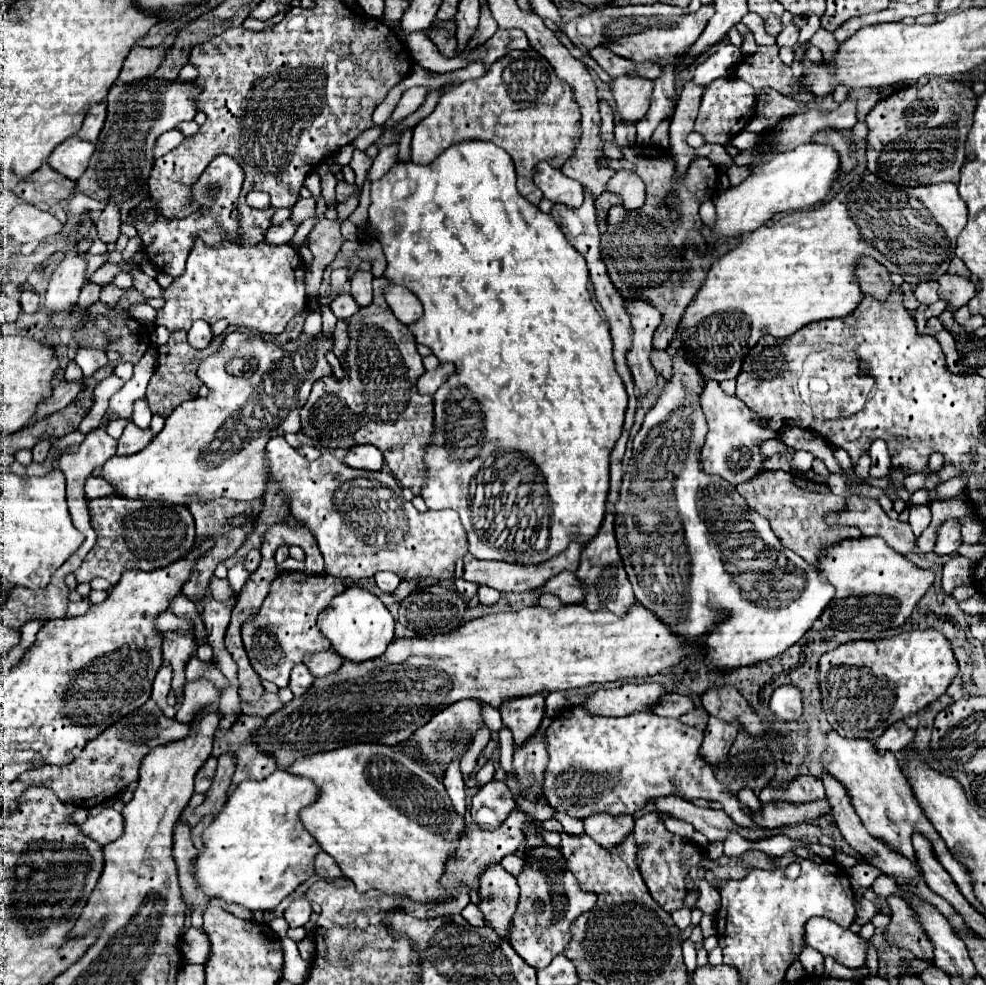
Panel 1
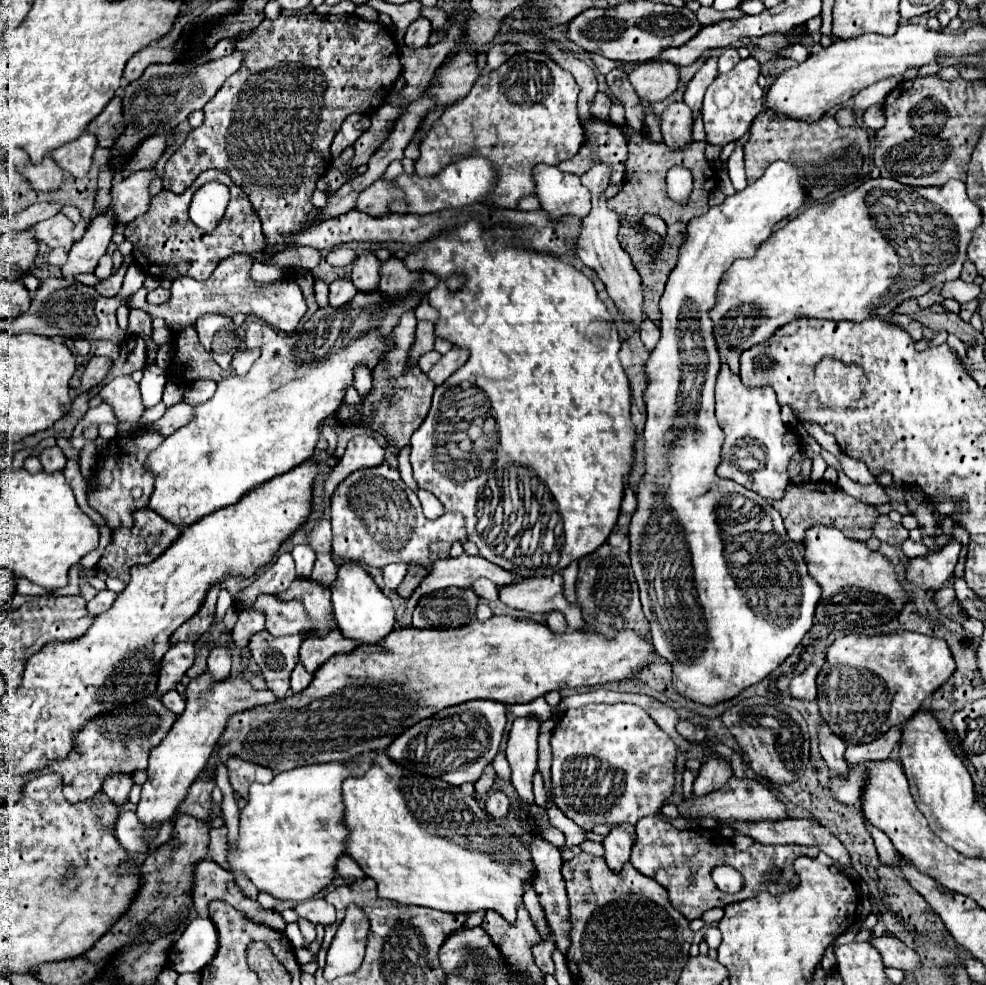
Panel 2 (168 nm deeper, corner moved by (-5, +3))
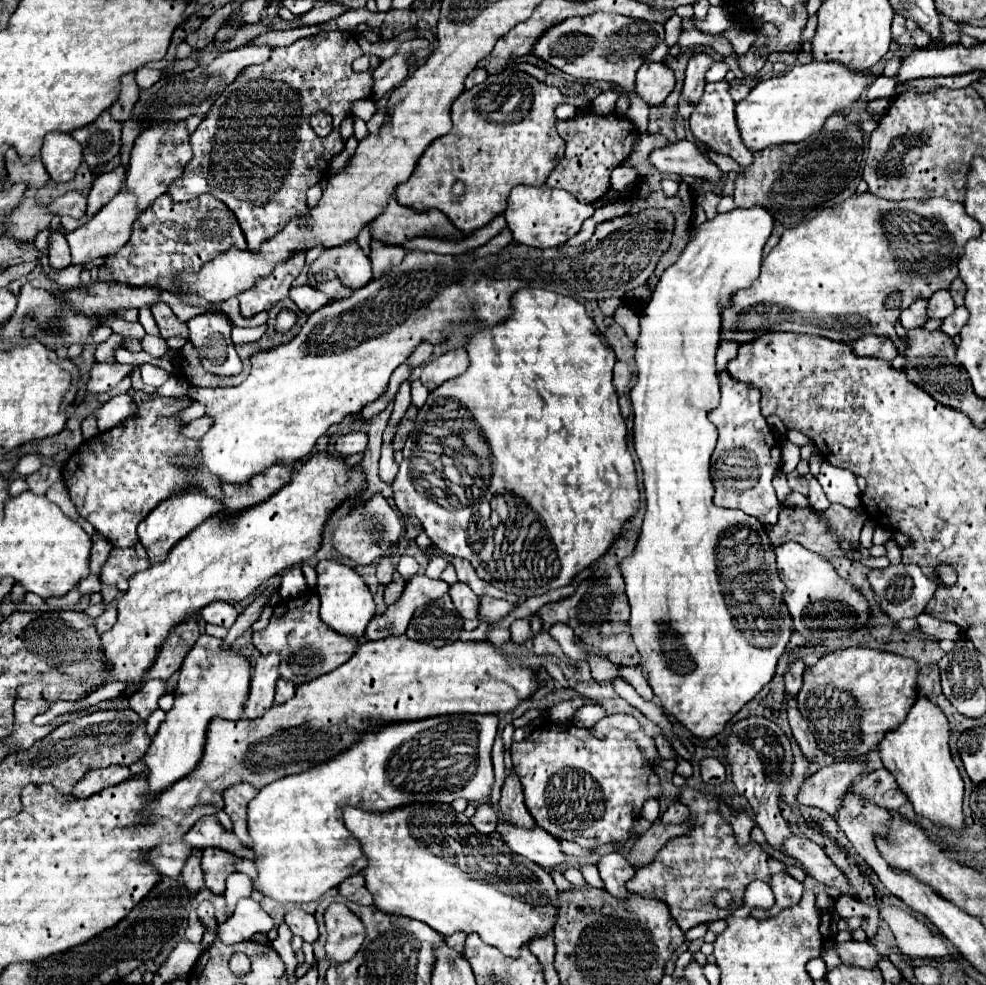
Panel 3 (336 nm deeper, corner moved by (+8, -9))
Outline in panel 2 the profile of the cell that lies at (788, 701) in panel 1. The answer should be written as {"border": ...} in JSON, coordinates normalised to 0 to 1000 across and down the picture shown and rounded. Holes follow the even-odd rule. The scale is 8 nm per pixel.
{"border":[[[822,674],[811,686],[803,690],[801,705],[809,711],[828,711],[828,684],[830,684],[830,678]]]}

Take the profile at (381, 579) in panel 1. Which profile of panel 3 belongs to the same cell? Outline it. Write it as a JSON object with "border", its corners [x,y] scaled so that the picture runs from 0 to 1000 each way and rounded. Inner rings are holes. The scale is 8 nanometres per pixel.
{"border":[[[390,564],[388,569],[384,569],[384,573],[382,573],[382,589],[384,589],[384,593],[392,595],[399,589],[399,581],[401,581],[401,577],[399,577],[399,566],[397,564]]]}

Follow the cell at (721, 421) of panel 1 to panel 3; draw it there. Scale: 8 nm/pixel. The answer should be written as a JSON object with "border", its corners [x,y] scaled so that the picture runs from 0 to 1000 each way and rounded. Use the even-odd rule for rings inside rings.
{"border":[[[729,378],[729,412],[719,418],[719,426],[729,439],[727,455],[721,465],[721,483],[725,493],[723,510],[735,516],[749,516],[774,532],[786,532],[792,512],[784,497],[784,483],[792,473],[792,453],[784,445],[778,426],[770,416],[770,396],[741,386],[739,378]]]}

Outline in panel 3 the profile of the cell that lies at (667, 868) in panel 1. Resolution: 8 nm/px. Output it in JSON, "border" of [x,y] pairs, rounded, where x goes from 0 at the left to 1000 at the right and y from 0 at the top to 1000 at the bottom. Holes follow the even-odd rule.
{"border":[[[693,800],[688,812],[699,818],[701,822],[701,845],[697,849],[681,851],[666,867],[664,873],[644,881],[644,889],[636,893],[636,902],[640,906],[648,906],[654,912],[670,914],[678,920],[683,934],[689,938],[693,946],[707,938],[715,938],[719,934],[731,934],[741,930],[743,924],[754,920],[754,906],[762,893],[776,893],[782,897],[786,908],[786,920],[782,924],[764,924],[764,930],[776,934],[780,930],[788,930],[792,924],[810,918],[814,908],[814,895],[802,891],[796,885],[794,875],[780,869],[770,857],[760,855],[758,859],[747,859],[743,841],[737,837],[727,822],[727,806],[711,804],[703,800]],[[739,902],[743,906],[743,918],[739,924],[729,924],[723,920],[723,904]]]}

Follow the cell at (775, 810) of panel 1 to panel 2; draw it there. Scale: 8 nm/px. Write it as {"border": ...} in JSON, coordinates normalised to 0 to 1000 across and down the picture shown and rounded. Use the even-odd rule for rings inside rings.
{"border":[[[742,788],[738,796],[718,808],[704,810],[704,812],[694,812],[688,818],[688,824],[696,830],[724,830],[724,832],[736,832],[736,830],[748,830],[748,832],[793,832],[797,830],[797,818],[781,804],[777,802],[771,794],[759,792],[759,790],[746,790]]]}

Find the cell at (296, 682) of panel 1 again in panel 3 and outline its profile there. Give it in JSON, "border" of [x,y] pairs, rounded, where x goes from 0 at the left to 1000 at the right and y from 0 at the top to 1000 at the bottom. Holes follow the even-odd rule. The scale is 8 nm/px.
{"border":[[[281,690],[281,701],[279,701],[279,715],[287,715],[293,709],[299,707],[299,694],[295,694],[295,690]]]}

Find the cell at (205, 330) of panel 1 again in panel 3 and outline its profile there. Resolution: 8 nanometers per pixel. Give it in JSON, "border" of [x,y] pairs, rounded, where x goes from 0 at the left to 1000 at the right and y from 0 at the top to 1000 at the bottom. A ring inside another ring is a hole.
{"border":[[[206,319],[190,325],[192,347],[198,349],[204,372],[224,384],[242,382],[246,370],[234,347],[234,325],[226,319]]]}

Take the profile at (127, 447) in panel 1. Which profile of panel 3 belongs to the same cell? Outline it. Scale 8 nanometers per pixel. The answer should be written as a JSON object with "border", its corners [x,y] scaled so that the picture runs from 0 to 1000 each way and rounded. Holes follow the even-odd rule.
{"border":[[[204,422],[204,424],[200,424],[200,426],[196,426],[196,428],[190,428],[188,432],[184,432],[182,439],[184,439],[186,443],[190,443],[190,445],[202,447],[202,445],[206,443],[206,439],[210,439],[210,435],[212,435],[214,430],[216,430],[216,428],[214,428],[212,422]]]}

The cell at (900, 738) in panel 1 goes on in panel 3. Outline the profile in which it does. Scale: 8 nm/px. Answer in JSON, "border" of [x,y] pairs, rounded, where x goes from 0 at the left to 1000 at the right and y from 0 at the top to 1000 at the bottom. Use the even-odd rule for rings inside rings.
{"border":[[[871,772],[845,774],[814,794],[808,812],[816,818],[829,818],[839,826],[849,828],[849,820],[855,814],[855,806],[859,806],[861,798],[869,788],[875,786],[875,782],[877,776]]]}

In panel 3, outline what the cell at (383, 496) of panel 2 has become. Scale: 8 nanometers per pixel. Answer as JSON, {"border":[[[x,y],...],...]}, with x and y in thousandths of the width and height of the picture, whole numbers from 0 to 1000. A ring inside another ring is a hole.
{"border":[[[382,499],[374,508],[366,508],[362,514],[356,516],[352,524],[344,528],[338,540],[338,554],[346,564],[358,569],[360,573],[374,575],[386,569],[388,564],[395,564],[397,556],[403,552],[405,546],[407,546],[407,528],[395,514],[395,510],[388,506],[388,502]]]}

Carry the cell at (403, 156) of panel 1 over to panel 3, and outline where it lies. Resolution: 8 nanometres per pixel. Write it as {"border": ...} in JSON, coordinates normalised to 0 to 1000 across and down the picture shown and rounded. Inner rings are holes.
{"border":[[[401,199],[395,201],[388,217],[384,217],[374,227],[376,240],[392,248],[409,248],[411,244],[417,244],[421,240],[433,240],[439,234],[443,240],[470,242],[470,238],[447,213],[437,211],[431,215],[423,215],[415,209],[407,209]]]}

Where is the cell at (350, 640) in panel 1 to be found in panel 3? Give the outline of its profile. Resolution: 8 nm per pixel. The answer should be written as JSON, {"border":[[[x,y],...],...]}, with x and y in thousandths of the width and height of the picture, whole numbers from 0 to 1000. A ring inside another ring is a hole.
{"border":[[[326,569],[322,573],[322,601],[326,607],[326,629],[340,642],[354,648],[368,648],[372,634],[380,627],[378,605],[368,587],[354,575],[340,569]]]}

